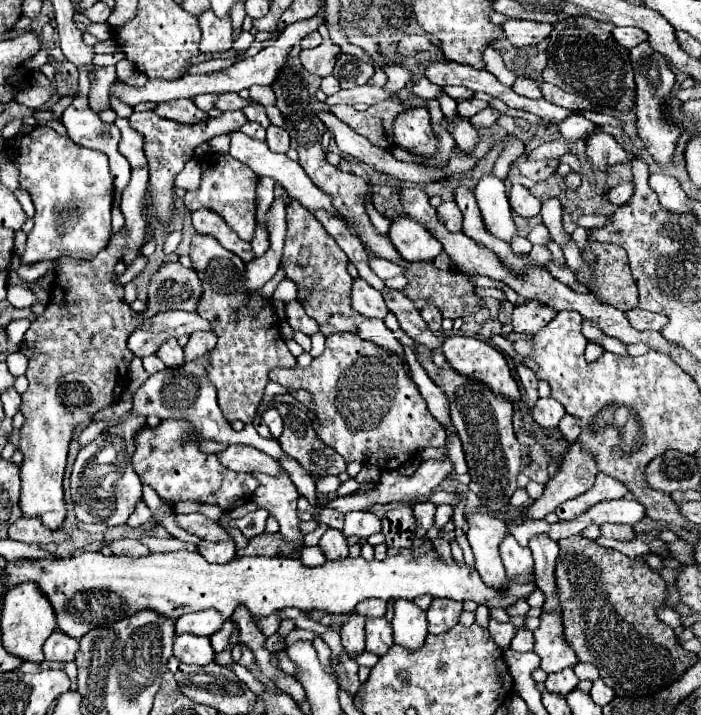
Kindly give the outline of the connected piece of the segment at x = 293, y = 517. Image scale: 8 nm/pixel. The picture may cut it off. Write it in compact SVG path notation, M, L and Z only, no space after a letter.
M282 471L278 479L272 479L264 473L256 473L258 479L258 489L252 497L252 501L266 509L270 515L274 515L280 523L280 535L284 541L300 541L300 529L298 529L298 511L296 511L296 501L300 493L296 491L294 483L290 481L288 473Z

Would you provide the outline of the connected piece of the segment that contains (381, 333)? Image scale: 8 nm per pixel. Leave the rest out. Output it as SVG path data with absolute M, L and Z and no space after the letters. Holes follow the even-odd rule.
M292 201L290 207L286 207L286 219L288 219L288 243L284 243L284 269L286 277L292 279L298 285L298 301L302 303L304 311L308 317L318 321L320 331L324 335L340 333L340 331L350 331L356 333L358 337L372 341L378 347L384 347L386 351L400 355L404 359L404 347L402 343L392 335L392 331L384 325L380 319L364 319L360 313L352 311L350 307L350 289L352 289L352 277L346 271L348 257L340 247L336 247L336 241L324 231L320 221L306 211L298 201ZM308 247L310 249L310 261L306 267L298 265L300 249Z

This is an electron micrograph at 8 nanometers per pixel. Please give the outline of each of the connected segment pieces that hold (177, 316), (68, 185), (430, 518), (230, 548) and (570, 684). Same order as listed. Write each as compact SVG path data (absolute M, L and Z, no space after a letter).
M164 311L152 319L146 319L142 323L142 329L136 329L130 335L128 347L136 357L144 359L148 355L156 355L158 347L168 339L190 335L196 331L210 331L210 323L196 313Z
M36 127L26 135L16 135L6 145L8 157L14 157L16 169L20 173L20 189L28 191L36 215L34 215L34 229L28 235L26 253L22 255L22 263L36 263L36 261L56 261L62 255L74 259L92 259L100 253L112 235L110 229L110 209L114 201L114 183L108 171L108 157L100 151L86 149L76 145L72 139L58 135L50 127Z
M426 501L426 503L418 503L414 505L414 517L416 517L416 535L424 537L426 531L434 525L434 513L436 513L436 505Z
M228 539L224 543L212 543L212 541L200 541L198 543L198 553L208 561L208 563L228 563L234 559L236 549L234 541Z
M566 667L566 669L558 671L558 673L550 673L544 685L546 685L546 689L552 691L552 693L562 693L562 695L566 695L568 691L576 689L578 677L574 675L572 667Z

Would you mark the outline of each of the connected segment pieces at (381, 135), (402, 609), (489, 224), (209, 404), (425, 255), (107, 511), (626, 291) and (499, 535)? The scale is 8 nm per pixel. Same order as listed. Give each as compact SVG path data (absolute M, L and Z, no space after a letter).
M388 99L388 101L382 101L382 103L376 103L374 107L368 107L366 111L356 111L352 105L334 105L330 107L330 111L342 119L346 125L350 125L358 135L366 137L372 145L378 145L382 149L392 149L394 147L394 135L392 135L392 123L394 123L394 117L404 111L404 107L410 107L410 105L404 105L402 101L398 99Z
M396 599L392 627L394 627L394 643L408 651L416 651L424 645L424 639L428 635L426 611L416 607L412 601Z
M484 175L474 189L474 195L486 231L506 243L512 243L516 237L516 225L512 221L512 209L508 205L504 183L494 175Z
M204 355L196 361L186 361L176 371L164 369L160 373L150 375L148 381L134 395L132 413L152 413L160 419L186 419L188 423L192 423L192 429L194 429L188 433L188 437L194 435L194 439L212 439L218 443L244 443L244 445L252 445L256 449L268 453L274 459L286 457L286 453L278 447L276 439L260 437L251 423L246 424L240 433L230 427L230 423L224 419L224 415L216 403L216 389L212 387L212 383L208 383L206 365L208 365L208 355Z
M410 217L394 219L388 237L398 253L410 263L434 261L442 253L442 243L424 225L412 221Z
M132 415L124 423L110 427L118 429L120 433L120 447L116 451L116 461L114 463L100 463L98 455L106 451L108 445L112 445L112 435L102 433L94 443L84 447L76 463L72 467L72 477L70 477L70 493L74 501L74 513L76 519L82 523L106 523L110 527L124 525L128 517L134 513L136 503L142 499L142 483L140 477L132 469L132 455L134 455L134 435L146 425L146 417Z
M590 243L590 249L596 255L596 265L584 269L576 275L576 279L582 285L590 285L590 279L596 277L596 297L602 303L608 303L616 309L630 311L638 303L638 291L636 283L630 273L628 265L628 255L624 249L612 243Z
M474 511L468 517L468 541L476 557L476 571L492 589L504 589L508 583L502 559L500 559L500 543L506 537L506 523L490 517L482 511Z

